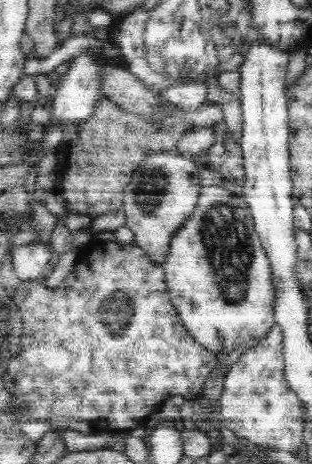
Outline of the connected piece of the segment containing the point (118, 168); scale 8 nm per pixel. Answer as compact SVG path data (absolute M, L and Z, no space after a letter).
M157 94L158 105L146 112L126 111L120 105L101 98L87 121L62 128L63 143L58 149L53 192L65 198L70 214L87 216L92 220L106 212L121 210L121 207L111 207L109 201L122 199L119 193L123 194L135 169L151 153L175 151L180 137L195 128L212 126L221 129L221 105L209 102L195 111L185 111Z

